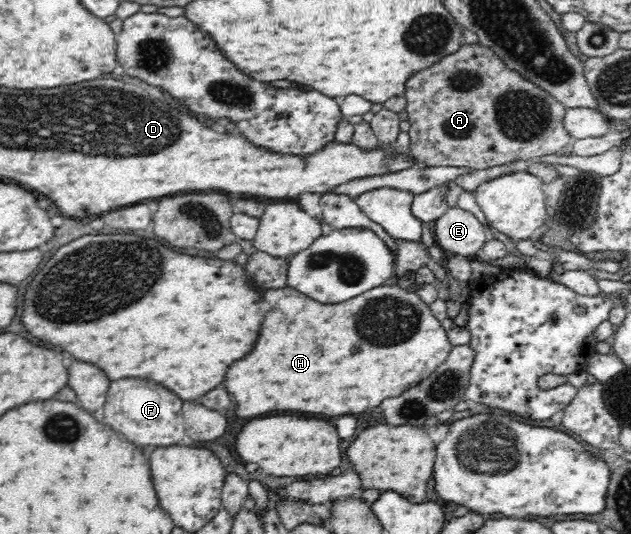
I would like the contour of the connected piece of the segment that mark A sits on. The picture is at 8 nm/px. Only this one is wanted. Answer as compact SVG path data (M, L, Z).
M463 43L458 50L426 70L416 72L406 88L411 154L422 166L456 166L484 170L515 160L558 154L572 141L562 124L567 107L519 72L508 68L496 53L482 44Z

